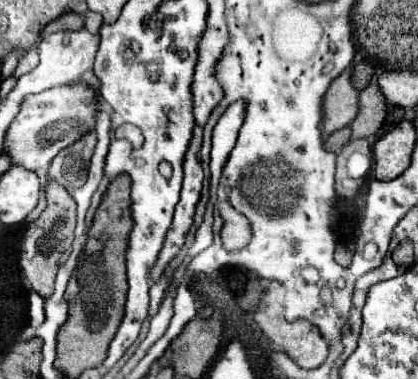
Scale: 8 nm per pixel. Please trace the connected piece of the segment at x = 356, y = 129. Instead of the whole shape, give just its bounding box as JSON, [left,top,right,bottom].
[351,84,385,138]

